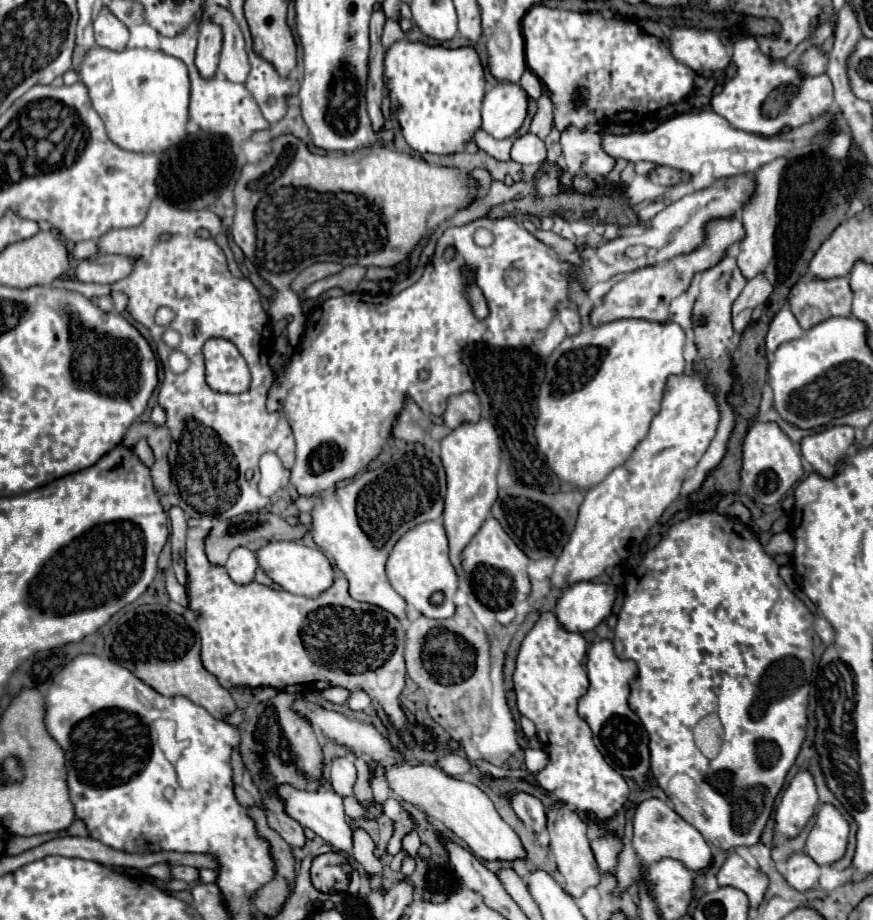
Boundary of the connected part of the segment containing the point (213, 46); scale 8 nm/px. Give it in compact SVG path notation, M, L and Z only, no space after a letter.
M205 18L199 30L199 44L195 52L195 66L203 78L215 76L215 70L219 64L221 42L223 42L221 28L211 18Z

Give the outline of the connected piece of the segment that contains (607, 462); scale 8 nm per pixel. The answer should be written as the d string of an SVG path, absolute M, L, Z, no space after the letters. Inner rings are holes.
M613 320L601 326L591 326L583 328L577 336L567 336L557 350L547 358L545 364L545 378L541 382L539 394L537 394L537 422L535 422L535 438L539 444L539 450L545 454L545 462L549 468L559 476L559 480L569 482L577 488L591 488L599 484L613 468L623 466L629 458L635 446L647 436L651 420L659 414L661 408L661 398L665 392L665 382L667 376L673 372L683 372L685 370L685 358L683 358L683 342L685 342L685 332L679 324L669 322L669 324L657 324L657 322L647 322L647 320Z

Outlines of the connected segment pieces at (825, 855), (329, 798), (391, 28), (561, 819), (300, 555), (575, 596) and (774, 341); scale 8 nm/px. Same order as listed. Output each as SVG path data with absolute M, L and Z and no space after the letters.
M823 804L817 810L815 826L809 832L805 850L819 866L831 866L845 856L847 834L849 824L841 812L831 804Z
M283 784L277 788L279 796L285 800L285 810L291 818L295 818L301 826L313 830L317 836L321 836L325 842L329 842L339 852L351 852L353 844L353 830L347 824L347 814L343 808L343 798L333 790L317 790L317 792L305 792L297 790L289 784Z
M387 20L387 24L385 24L385 30L383 30L383 38L381 38L381 42L383 42L383 48L387 50L391 44L395 44L395 42L399 42L399 40L407 40L405 32L399 28L399 24L397 24L397 22L393 22L393 20Z
M555 804L547 812L547 830L551 836L551 850L557 862L557 870L565 878L565 892L573 898L583 896L587 888L597 886L601 880L589 840L587 840L587 824L575 812L571 812L567 804Z
M287 540L271 542L257 552L257 560L259 560L259 566L265 570L265 574L275 584L279 584L287 592L299 594L299 596L315 598L315 596L323 594L333 584L333 578L335 578L333 576L333 566L327 560L327 556L321 550L307 548L299 542L287 542Z
M579 582L563 592L555 614L565 630L587 632L603 622L615 604L615 588L603 582Z
M781 308L775 318L769 324L769 332L767 332L767 350L775 352L779 348L779 344L797 340L803 336L803 330L797 322L797 318L793 316L793 312L789 308Z

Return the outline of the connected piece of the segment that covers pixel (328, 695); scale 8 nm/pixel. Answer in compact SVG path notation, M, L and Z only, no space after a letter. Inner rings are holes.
M327 688L325 692L321 692L323 700L325 702L331 702L331 704L345 704L347 698L349 698L349 692L343 690L343 688Z

